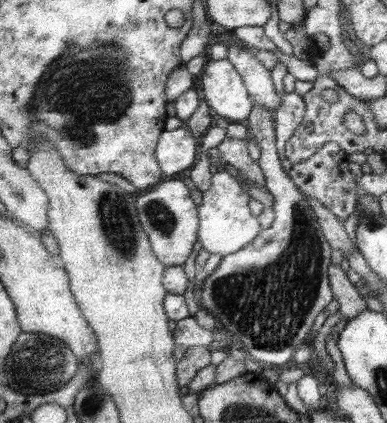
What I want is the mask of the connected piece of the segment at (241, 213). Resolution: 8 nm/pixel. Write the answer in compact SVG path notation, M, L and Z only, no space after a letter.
M228 165L216 169L212 175L212 187L206 193L202 193L202 205L200 205L202 249L208 251L210 255L218 253L222 257L228 257L252 245L264 231L260 217L252 213L252 205L250 205L252 201L254 197L248 191L248 183L240 177L240 173L236 173Z

